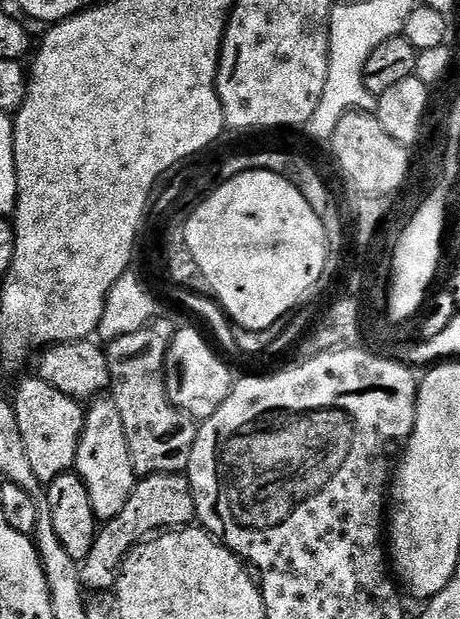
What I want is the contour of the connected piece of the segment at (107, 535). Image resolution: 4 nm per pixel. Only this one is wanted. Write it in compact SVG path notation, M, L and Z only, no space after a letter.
M165 472L143 476L132 490L124 510L116 518L101 525L88 558L80 561L78 573L83 589L87 593L109 593L117 585L128 554L139 544L151 539L155 534L167 530L177 530L193 525L196 520L196 498L192 492L189 475L180 472Z

